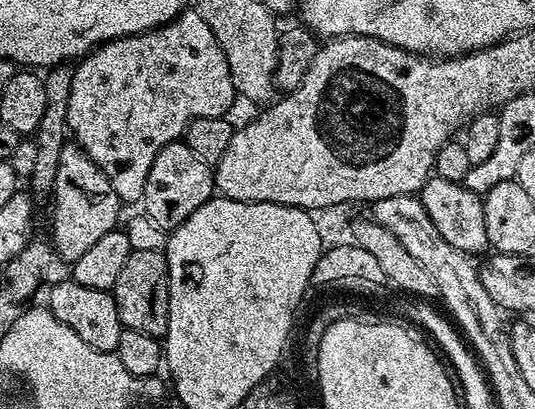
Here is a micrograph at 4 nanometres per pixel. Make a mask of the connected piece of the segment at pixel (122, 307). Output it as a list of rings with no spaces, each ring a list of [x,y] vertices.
[[[136,250],[126,258],[126,266],[118,273],[118,282],[110,290],[118,306],[118,318],[125,328],[138,330],[138,334],[150,334],[163,338],[168,329],[168,311],[170,310],[170,290],[168,289],[169,257],[163,251]]]

